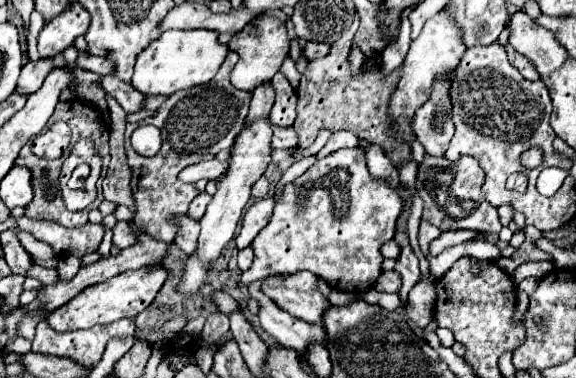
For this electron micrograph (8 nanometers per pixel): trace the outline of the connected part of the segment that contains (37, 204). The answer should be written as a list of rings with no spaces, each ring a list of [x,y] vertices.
[[[26,144],[18,158],[18,166],[28,166],[32,170],[32,186],[34,186],[34,200],[26,206],[26,216],[36,220],[54,220],[66,228],[76,228],[88,222],[88,210],[82,212],[68,212],[60,188],[58,188],[58,174],[64,158],[58,160],[44,160],[32,154],[30,146]]]

